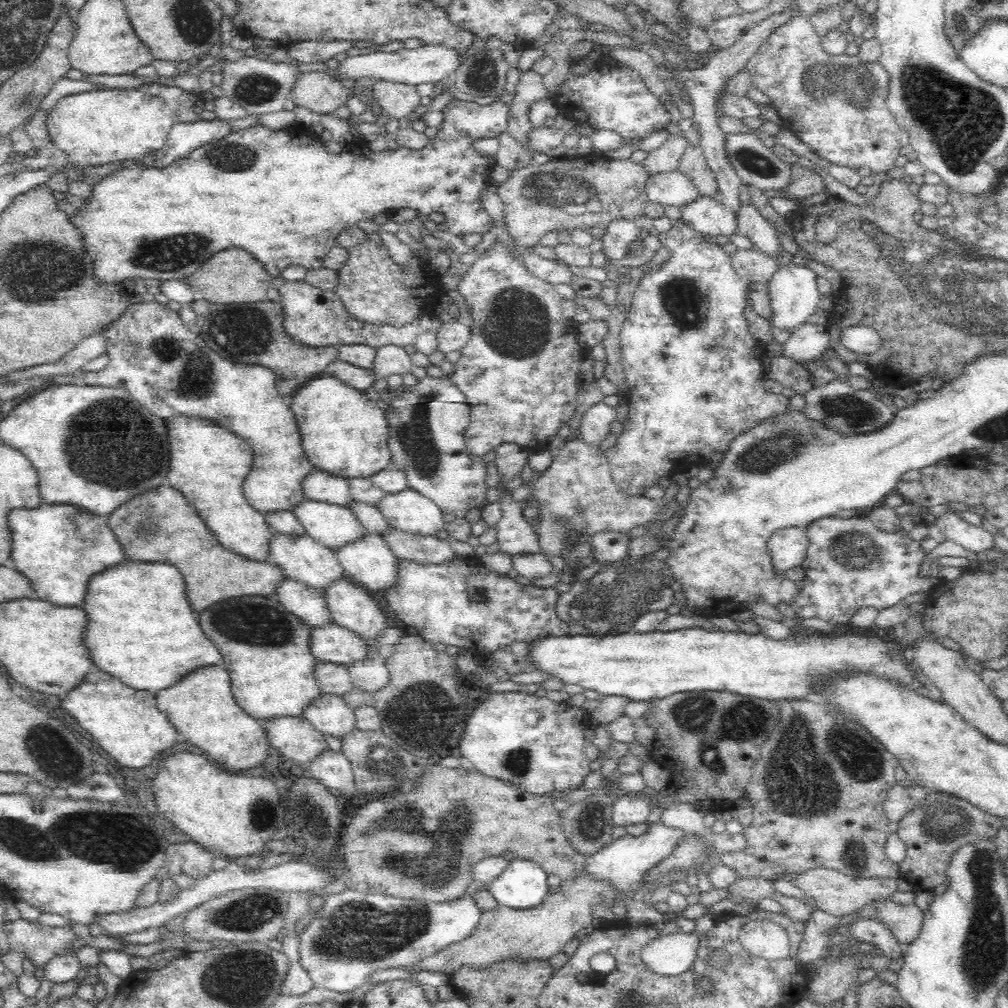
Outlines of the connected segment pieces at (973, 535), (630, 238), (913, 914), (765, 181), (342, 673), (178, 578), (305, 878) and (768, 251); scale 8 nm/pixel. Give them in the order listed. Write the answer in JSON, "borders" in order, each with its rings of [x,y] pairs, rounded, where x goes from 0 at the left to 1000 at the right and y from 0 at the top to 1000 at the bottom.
{"borders":[[[[943,508],[926,515],[926,518],[937,529],[938,536],[944,536],[959,548],[972,550],[988,543],[993,545],[989,532],[974,525],[974,522],[967,523],[959,519],[950,510]]],[[[617,217],[609,219],[597,236],[596,248],[604,259],[621,256],[621,249],[629,240],[637,238],[637,231],[630,220]]],[[[875,892],[869,895],[870,907],[888,927],[888,930],[899,938],[905,937],[914,926],[918,904],[908,897],[896,898]]],[[[721,134],[720,147],[724,161],[739,183],[756,189],[781,189],[788,183],[785,162],[772,157],[750,134]]],[[[314,656],[313,675],[317,688],[340,691],[351,685],[345,662]]],[[[125,558],[96,569],[87,580],[87,587],[79,601],[87,612],[84,639],[96,665],[109,669],[124,681],[146,685],[153,688],[171,684],[194,665],[220,659],[216,642],[202,631],[192,605],[185,593],[186,579],[182,569],[167,559],[141,560]]],[[[227,853],[223,861],[219,863],[209,863],[202,869],[192,871],[192,875],[186,881],[178,881],[177,885],[171,891],[165,893],[157,893],[149,899],[136,899],[134,902],[128,903],[126,906],[106,907],[101,915],[97,915],[105,923],[104,927],[119,929],[137,925],[145,921],[157,921],[163,917],[168,917],[171,912],[183,908],[192,900],[202,897],[207,893],[214,893],[225,885],[232,885],[240,882],[264,881],[275,883],[283,887],[289,885],[301,885],[308,883],[319,882],[327,875],[326,866],[312,860],[298,853],[284,853],[269,861],[252,861],[246,859],[236,859],[231,853]]],[[[733,200],[731,204],[733,206],[729,210],[729,216],[733,232],[744,237],[752,248],[762,254],[774,252],[773,236],[767,224],[762,222],[747,203]]]]}

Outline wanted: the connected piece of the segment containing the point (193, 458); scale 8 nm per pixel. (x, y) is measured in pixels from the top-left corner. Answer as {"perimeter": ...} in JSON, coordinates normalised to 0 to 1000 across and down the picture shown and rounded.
{"perimeter":[[[171,415],[167,417],[167,429],[169,429],[168,441],[171,450],[171,464],[167,470],[169,482],[183,490],[224,546],[254,558],[265,558],[269,553],[269,538],[274,528],[262,511],[246,500],[241,485],[242,477],[250,468],[253,453],[251,444],[232,430],[218,427],[214,423],[206,423],[206,419],[198,419],[196,415],[188,415],[188,417]]]}

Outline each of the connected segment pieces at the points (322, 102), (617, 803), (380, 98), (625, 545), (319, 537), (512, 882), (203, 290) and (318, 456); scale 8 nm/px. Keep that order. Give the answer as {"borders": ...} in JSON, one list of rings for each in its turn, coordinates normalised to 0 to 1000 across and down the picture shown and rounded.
{"borders":[[[[319,69],[294,71],[286,99],[313,113],[329,113],[346,98],[346,88]]],[[[615,787],[610,792],[604,817],[611,822],[621,822],[632,816],[641,815],[646,808],[646,802],[639,790],[624,787]]],[[[375,77],[367,86],[373,99],[373,107],[382,109],[389,117],[404,116],[415,103],[420,101],[413,91],[413,86],[405,82]]],[[[595,526],[588,530],[589,550],[591,556],[606,558],[624,550],[627,530],[625,526]]],[[[305,494],[291,509],[301,520],[306,532],[331,548],[365,531],[364,524],[357,520],[348,505],[333,500]]],[[[508,852],[486,877],[486,885],[495,898],[516,903],[530,902],[545,887],[544,866],[534,856]]],[[[230,246],[212,252],[199,266],[182,278],[198,296],[216,303],[237,303],[247,300],[266,299],[266,287],[270,284],[268,271],[250,252],[238,246]]],[[[317,373],[298,386],[287,397],[287,402],[293,411],[300,432],[302,448],[313,467],[323,467],[330,472],[353,476],[353,474],[368,475],[389,462],[389,451],[386,445],[386,419],[382,406],[375,402],[374,398],[365,396],[361,389],[343,383],[341,379],[331,374]]]]}

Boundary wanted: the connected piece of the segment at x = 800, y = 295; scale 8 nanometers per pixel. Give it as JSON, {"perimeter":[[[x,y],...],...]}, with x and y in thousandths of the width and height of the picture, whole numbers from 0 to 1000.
{"perimeter":[[[786,259],[780,263],[774,262],[772,269],[761,283],[768,309],[768,315],[765,317],[768,326],[788,328],[792,323],[798,322],[798,315],[802,315],[810,309],[812,298],[815,294],[811,283],[812,276],[810,270],[799,262],[788,262]]]}

